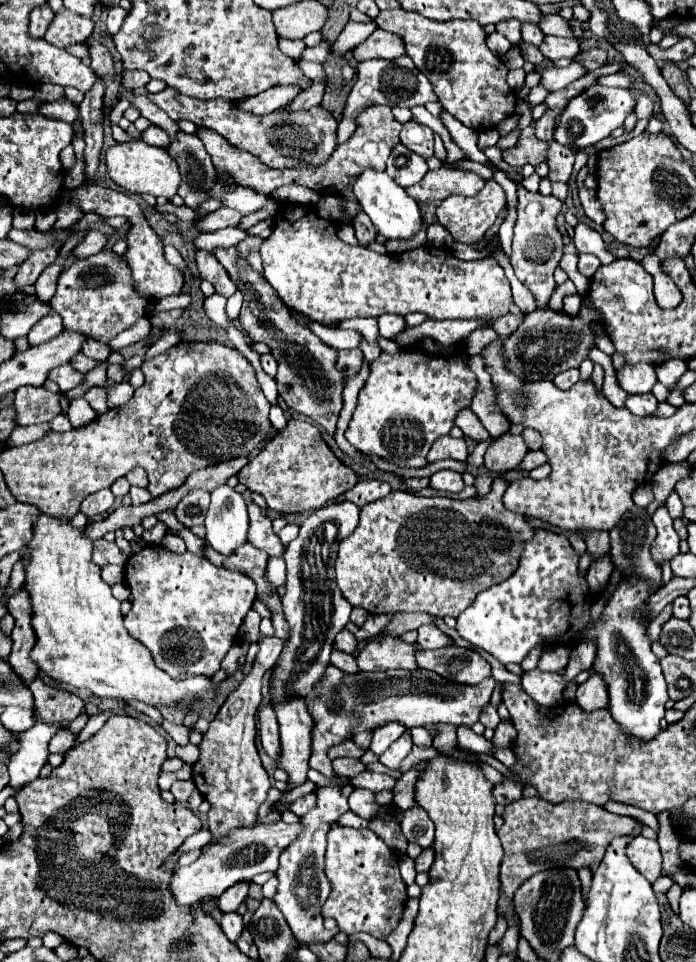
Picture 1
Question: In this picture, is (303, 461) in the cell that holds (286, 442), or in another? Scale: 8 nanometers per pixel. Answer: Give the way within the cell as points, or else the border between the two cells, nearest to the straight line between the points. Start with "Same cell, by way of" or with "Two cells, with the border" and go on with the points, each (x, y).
Same cell, by way of (298, 449)

